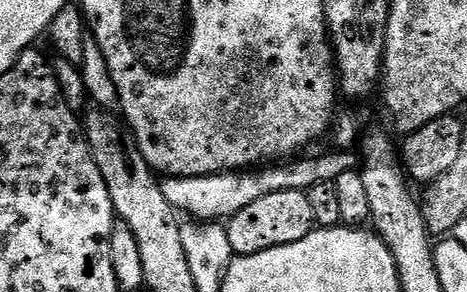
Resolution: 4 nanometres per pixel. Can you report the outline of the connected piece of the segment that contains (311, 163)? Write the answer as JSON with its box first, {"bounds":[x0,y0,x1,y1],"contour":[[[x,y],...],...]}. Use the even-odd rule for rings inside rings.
{"bounds":[159,149,361,221],"contour":[[[339,149],[334,153],[336,155],[319,155],[316,159],[295,157],[282,165],[267,165],[262,168],[263,175],[251,175],[255,173],[220,173],[193,177],[173,175],[164,178],[159,188],[161,193],[165,193],[165,201],[169,201],[169,205],[176,213],[192,215],[195,218],[192,220],[195,221],[226,221],[241,213],[241,209],[253,205],[253,201],[260,197],[269,197],[269,193],[308,191],[313,185],[334,184],[335,179],[341,177],[341,173],[356,170],[351,163],[356,167],[360,166],[361,159],[358,154],[347,149]]]}

